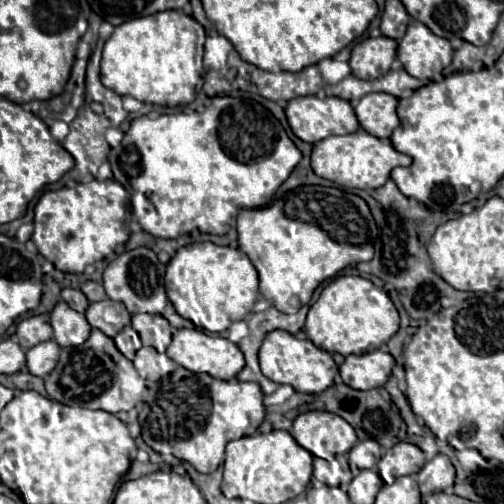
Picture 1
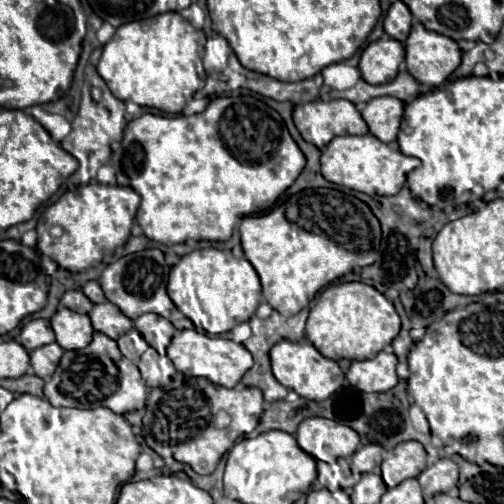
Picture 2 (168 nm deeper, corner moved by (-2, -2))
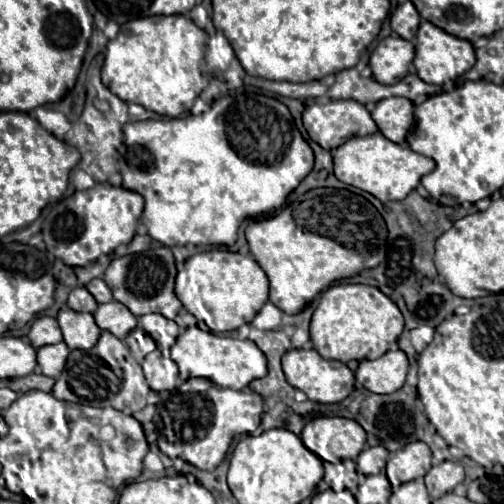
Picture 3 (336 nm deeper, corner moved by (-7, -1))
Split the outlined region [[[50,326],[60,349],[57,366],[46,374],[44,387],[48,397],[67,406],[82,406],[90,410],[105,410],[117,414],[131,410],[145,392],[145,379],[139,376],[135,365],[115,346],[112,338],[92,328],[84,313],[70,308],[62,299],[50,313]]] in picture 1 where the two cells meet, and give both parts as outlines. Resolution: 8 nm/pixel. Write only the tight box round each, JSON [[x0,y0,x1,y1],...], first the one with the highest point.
[[50,299,92,348],[43,328,146,414]]

